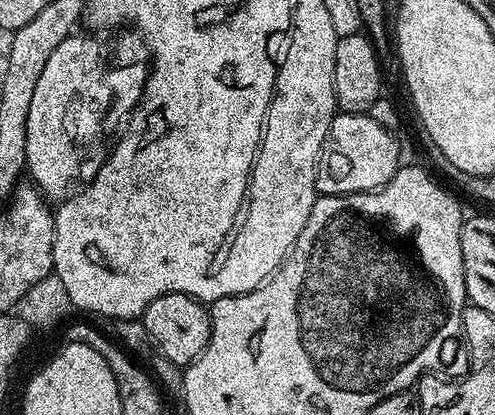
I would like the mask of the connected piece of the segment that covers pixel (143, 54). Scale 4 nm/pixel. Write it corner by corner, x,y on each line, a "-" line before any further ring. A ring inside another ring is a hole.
125,31
122,37
104,41
101,35
74,35
63,39
35,83
31,107
27,111
27,155
25,167
28,180
32,181
50,202
69,200
78,187
93,180
105,163
114,140
113,132
122,128
123,122
137,107
145,80
149,77
149,50
136,32

